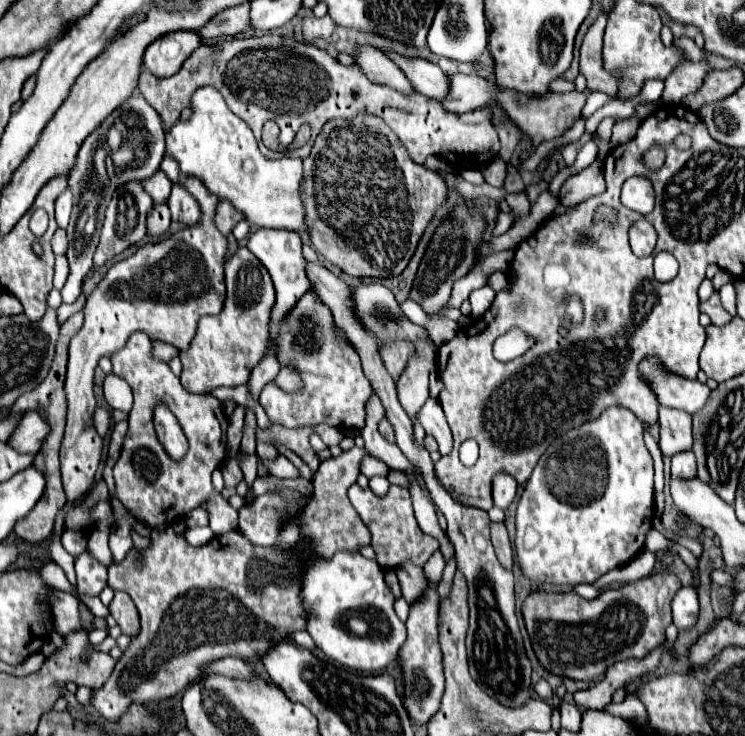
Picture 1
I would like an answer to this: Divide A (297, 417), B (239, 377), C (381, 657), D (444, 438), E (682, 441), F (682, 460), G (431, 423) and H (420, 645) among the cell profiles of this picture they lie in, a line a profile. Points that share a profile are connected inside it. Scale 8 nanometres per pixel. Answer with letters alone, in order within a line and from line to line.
A
B
C
D G
E
F
H

